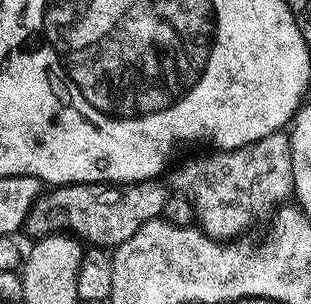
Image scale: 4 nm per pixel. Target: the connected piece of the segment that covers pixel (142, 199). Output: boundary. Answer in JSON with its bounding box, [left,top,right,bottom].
[26,179,170,247]

